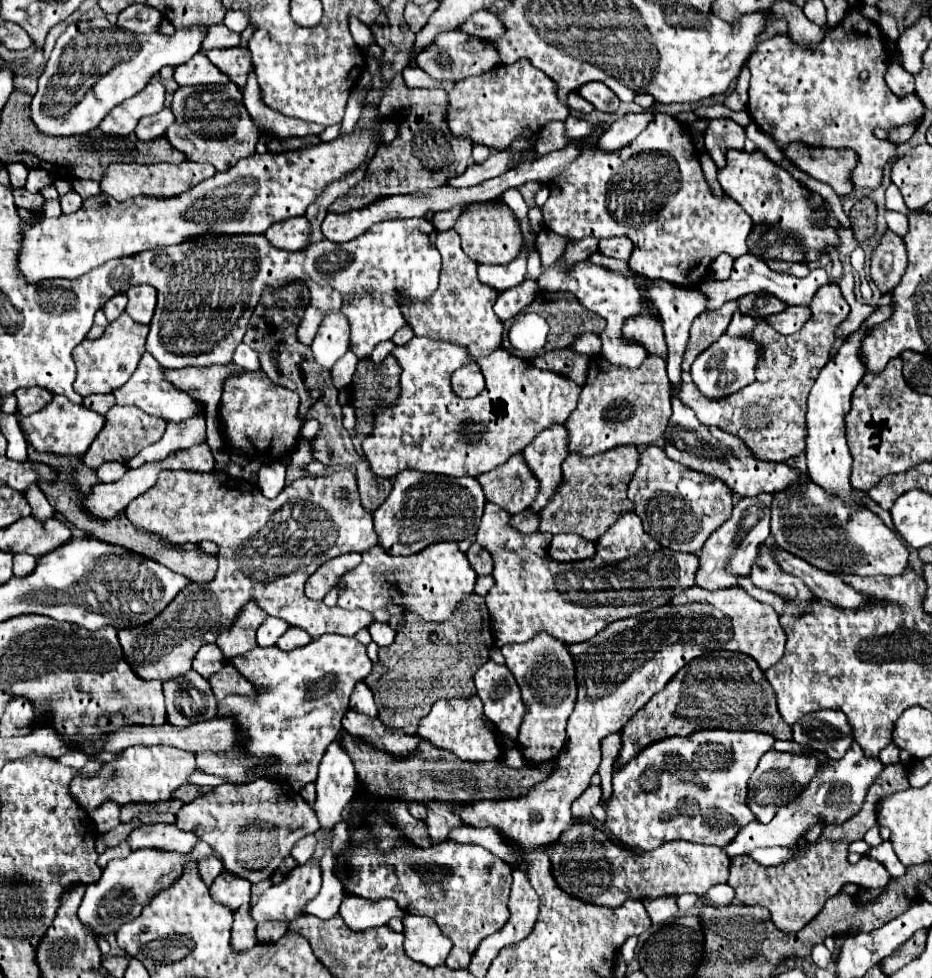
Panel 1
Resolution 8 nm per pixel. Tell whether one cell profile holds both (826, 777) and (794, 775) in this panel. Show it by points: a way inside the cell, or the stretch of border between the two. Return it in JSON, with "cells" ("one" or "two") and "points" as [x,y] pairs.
{"cells":"two","points":[[777,811],[782,805],[786,805],[786,803],[802,794],[802,789],[806,788],[806,785],[813,780],[818,772],[821,766],[820,759]]}

